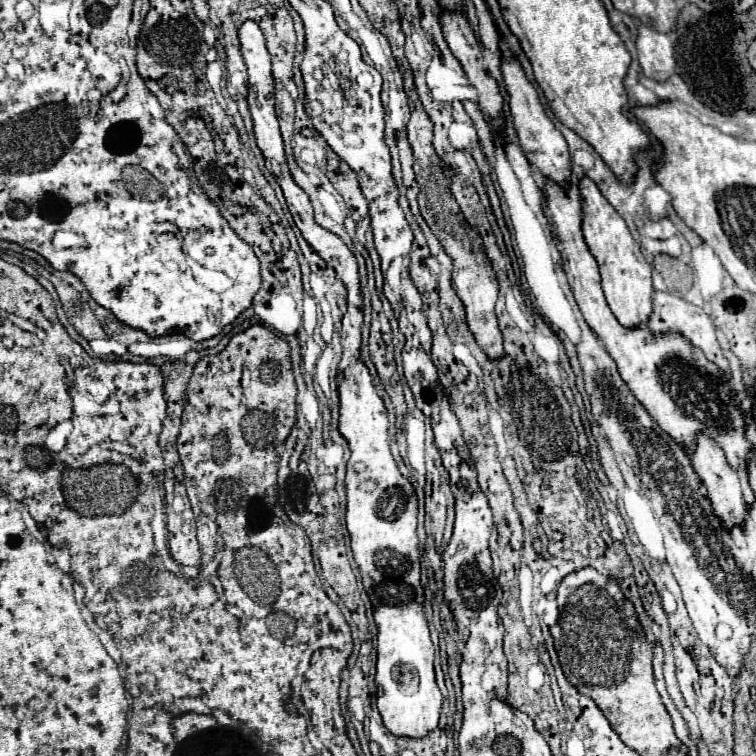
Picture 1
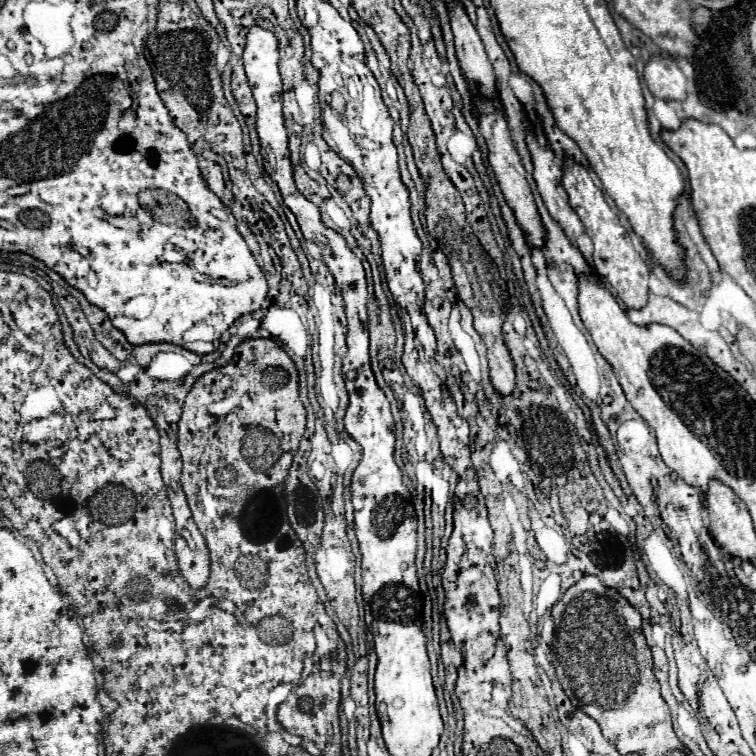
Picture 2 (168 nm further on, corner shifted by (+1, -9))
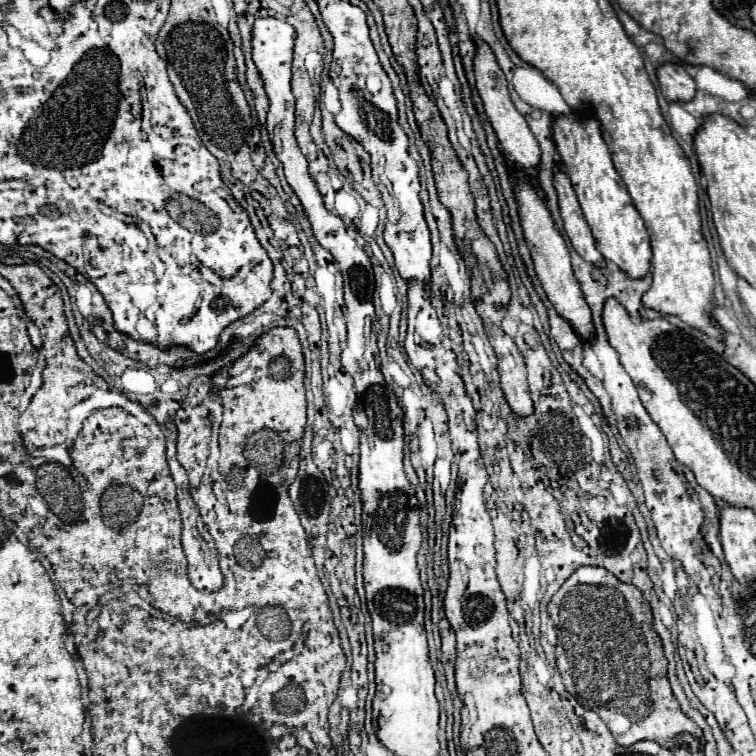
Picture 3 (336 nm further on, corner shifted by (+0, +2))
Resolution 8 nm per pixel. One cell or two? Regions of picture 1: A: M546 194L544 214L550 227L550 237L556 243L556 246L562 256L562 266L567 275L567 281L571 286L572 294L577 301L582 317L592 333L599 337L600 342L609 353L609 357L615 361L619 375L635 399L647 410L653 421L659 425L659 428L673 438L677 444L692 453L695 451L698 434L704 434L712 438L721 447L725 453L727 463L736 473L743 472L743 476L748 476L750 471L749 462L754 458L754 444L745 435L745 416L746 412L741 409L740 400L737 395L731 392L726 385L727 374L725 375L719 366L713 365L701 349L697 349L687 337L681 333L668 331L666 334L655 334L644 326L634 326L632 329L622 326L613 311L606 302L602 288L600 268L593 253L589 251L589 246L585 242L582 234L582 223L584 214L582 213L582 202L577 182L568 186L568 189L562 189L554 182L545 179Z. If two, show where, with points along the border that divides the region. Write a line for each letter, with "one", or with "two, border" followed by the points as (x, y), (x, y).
A: one

